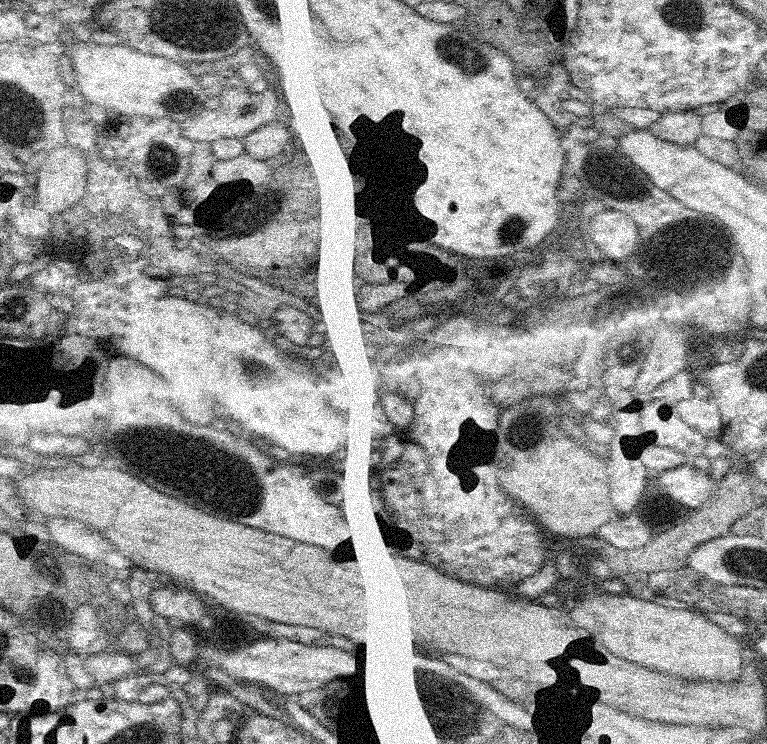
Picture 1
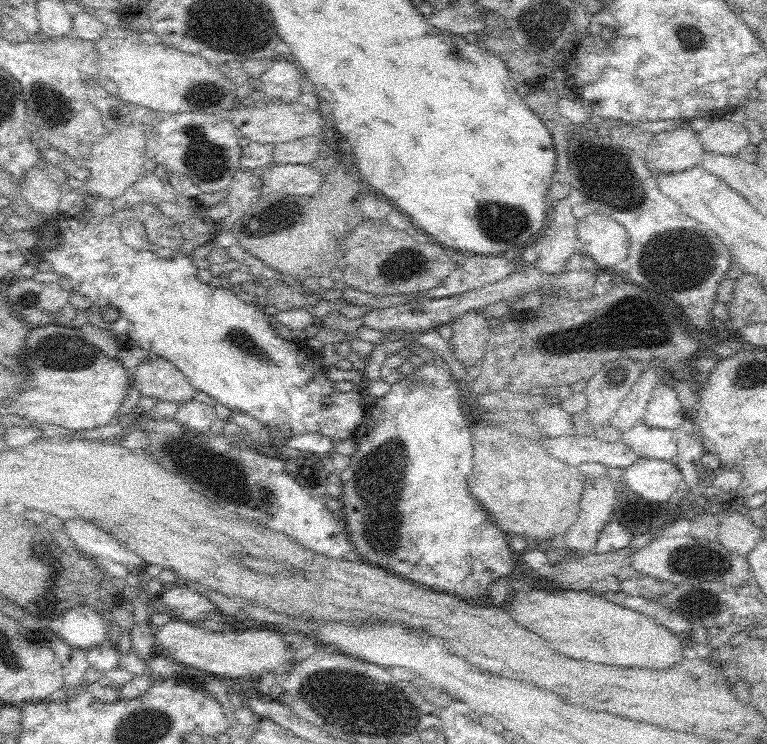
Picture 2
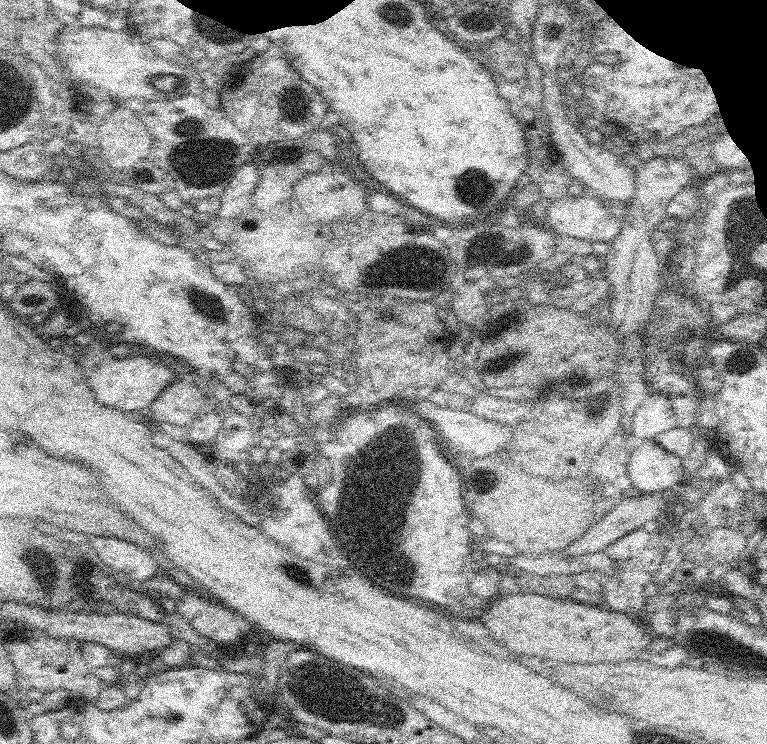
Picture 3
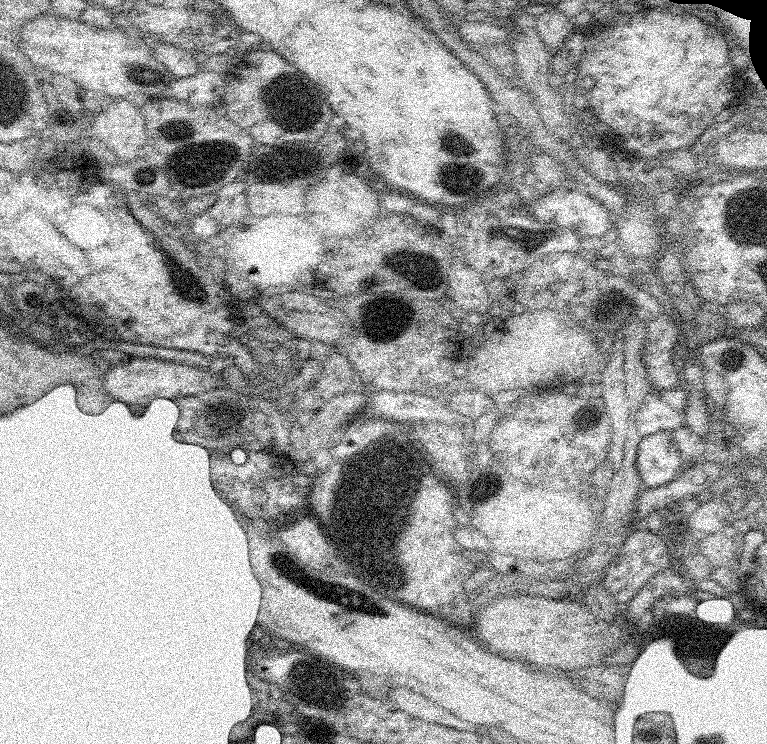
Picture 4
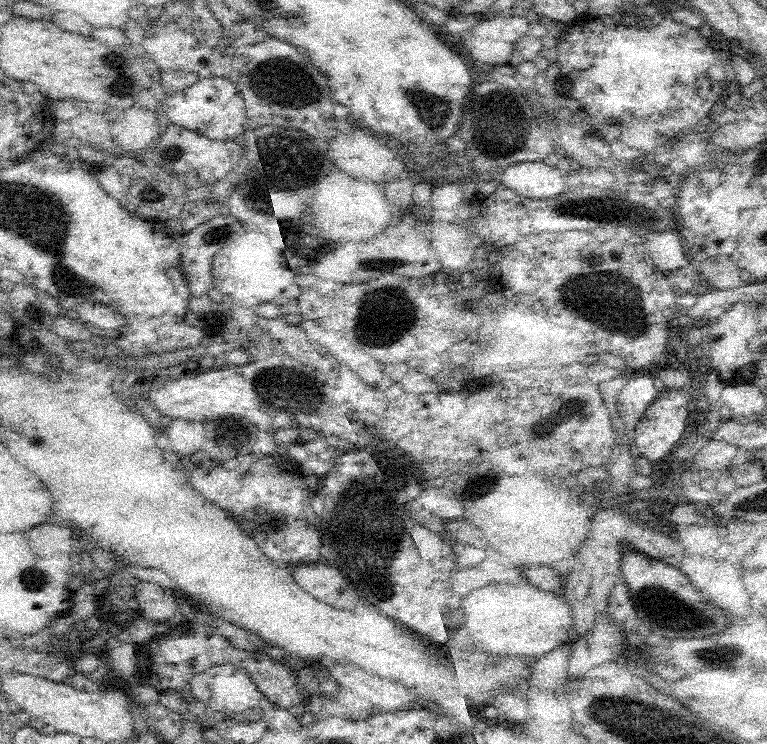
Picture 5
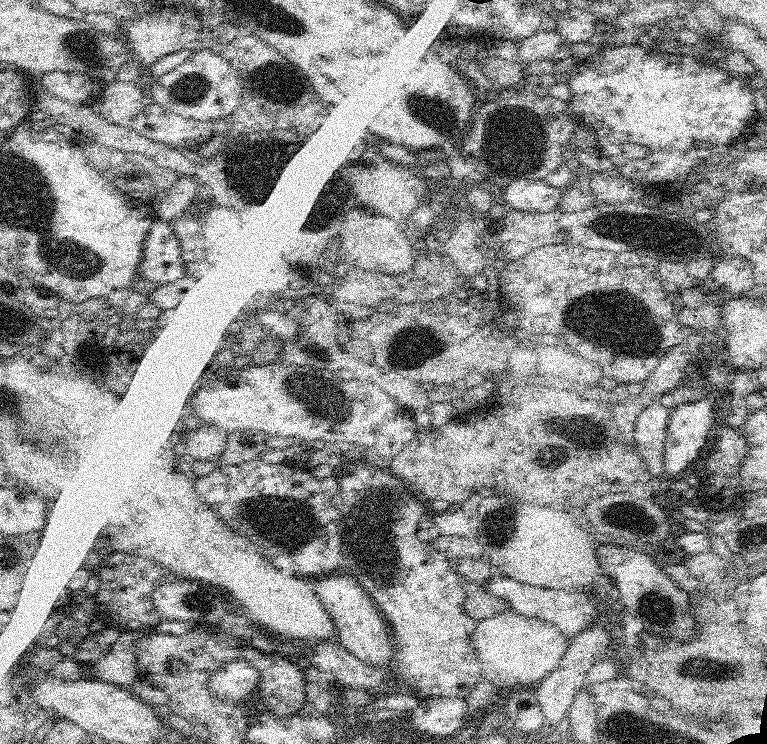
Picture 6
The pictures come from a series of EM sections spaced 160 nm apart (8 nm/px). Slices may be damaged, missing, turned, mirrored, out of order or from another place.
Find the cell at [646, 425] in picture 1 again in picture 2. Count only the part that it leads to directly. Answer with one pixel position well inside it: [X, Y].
[647, 443]

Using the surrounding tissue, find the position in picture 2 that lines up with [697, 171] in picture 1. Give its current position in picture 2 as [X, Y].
[695, 180]

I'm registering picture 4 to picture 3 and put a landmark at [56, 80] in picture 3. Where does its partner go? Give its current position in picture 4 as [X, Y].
[56, 80]

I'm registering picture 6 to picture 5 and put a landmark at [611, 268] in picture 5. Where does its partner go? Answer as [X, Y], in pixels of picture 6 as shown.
[625, 288]

